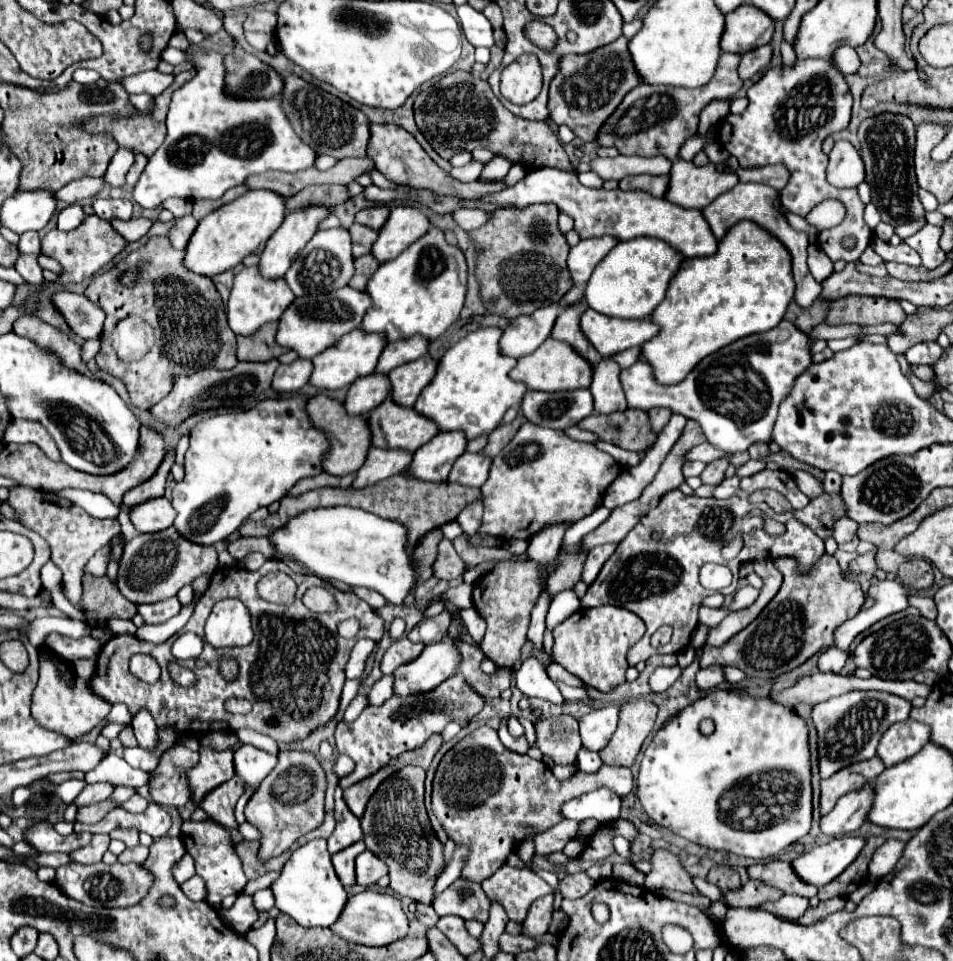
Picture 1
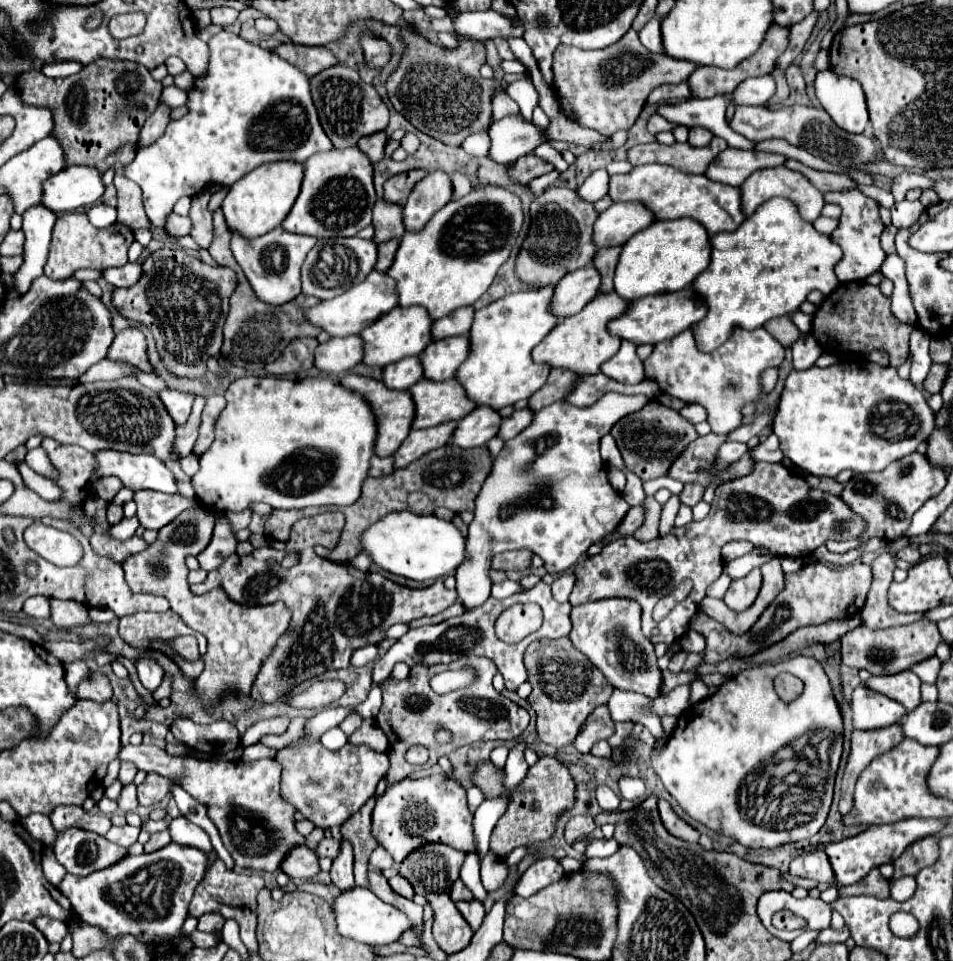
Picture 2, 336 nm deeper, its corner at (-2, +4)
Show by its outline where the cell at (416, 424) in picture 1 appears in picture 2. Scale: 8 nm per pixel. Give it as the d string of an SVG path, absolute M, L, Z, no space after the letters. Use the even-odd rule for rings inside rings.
M455 377L447 381L421 379L409 389L409 393L417 405L413 429L433 427L445 421L459 421L477 407Z

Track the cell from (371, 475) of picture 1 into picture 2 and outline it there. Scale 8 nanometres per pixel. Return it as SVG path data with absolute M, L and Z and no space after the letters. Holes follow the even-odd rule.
M447 421L447 423L435 425L431 429L411 431L409 437L399 447L399 451L393 455L395 467L407 467L409 463L413 463L415 459L423 457L425 453L447 445L451 435L453 435L453 431L455 431L455 427L457 427L457 421Z

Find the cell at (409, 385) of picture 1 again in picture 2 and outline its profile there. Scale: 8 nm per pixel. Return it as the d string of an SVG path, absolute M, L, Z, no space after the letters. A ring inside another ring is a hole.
M447 337L433 341L419 357L425 367L425 377L433 381L445 381L455 377L459 365L469 357L469 337Z

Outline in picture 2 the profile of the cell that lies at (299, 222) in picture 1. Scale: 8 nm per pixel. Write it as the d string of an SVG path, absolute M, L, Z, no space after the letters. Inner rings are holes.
M359 147L329 149L315 153L305 161L305 179L301 193L283 221L283 229L313 237L355 237L371 223L371 209L375 205L373 163Z

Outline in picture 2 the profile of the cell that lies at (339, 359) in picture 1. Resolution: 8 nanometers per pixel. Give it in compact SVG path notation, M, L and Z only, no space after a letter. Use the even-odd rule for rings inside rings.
M395 307L373 325L365 327L359 335L365 341L365 363L385 367L387 363L395 363L407 355L419 355L431 341L431 317L427 315L425 307Z

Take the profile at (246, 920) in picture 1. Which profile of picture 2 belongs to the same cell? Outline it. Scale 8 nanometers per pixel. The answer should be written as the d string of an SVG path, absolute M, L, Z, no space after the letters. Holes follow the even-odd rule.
M319 741L277 751L275 759L283 763L281 791L283 797L297 807L317 827L343 825L359 807L375 793L377 783L389 769L387 753L373 751L367 745L351 745L337 751L325 749Z

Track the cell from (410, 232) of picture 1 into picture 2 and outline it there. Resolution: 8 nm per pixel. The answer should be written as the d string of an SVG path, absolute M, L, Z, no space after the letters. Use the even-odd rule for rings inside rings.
M431 171L425 179L421 179L407 203L403 205L403 225L407 231L419 231L425 223L451 201L453 185L451 177L445 171Z

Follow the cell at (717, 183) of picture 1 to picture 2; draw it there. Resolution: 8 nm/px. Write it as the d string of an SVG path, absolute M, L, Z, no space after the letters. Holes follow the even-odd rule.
M727 147L721 151L711 165L707 167L705 175L713 181L721 181L733 187L739 187L753 171L765 167L777 167L787 161L785 155L767 153L767 151L743 151L735 147Z

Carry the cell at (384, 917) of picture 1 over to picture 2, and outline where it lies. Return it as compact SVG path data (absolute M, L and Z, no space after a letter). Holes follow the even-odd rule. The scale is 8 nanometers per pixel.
M401 875L391 877L391 879L389 879L389 883L391 883L393 891L397 891L397 893L399 893L399 895L403 895L403 897L413 897L413 895L415 895L415 893L413 893L413 887L409 885L409 881L407 881L405 877L401 877Z

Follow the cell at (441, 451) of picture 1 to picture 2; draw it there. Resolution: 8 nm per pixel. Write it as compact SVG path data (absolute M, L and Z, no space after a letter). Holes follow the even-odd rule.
M479 405L463 417L453 433L453 443L459 447L481 447L499 433L501 415L493 407Z

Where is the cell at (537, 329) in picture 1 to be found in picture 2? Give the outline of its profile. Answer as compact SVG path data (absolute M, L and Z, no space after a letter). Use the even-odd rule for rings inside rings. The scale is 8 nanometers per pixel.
M585 265L581 269L569 271L555 287L553 295L553 311L559 319L567 315L575 315L581 311L593 297L599 295L601 275L593 265Z

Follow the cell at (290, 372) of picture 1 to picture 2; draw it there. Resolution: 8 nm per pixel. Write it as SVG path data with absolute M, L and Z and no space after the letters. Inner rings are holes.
M359 335L333 337L315 351L315 367L323 373L343 373L363 359L363 339Z

